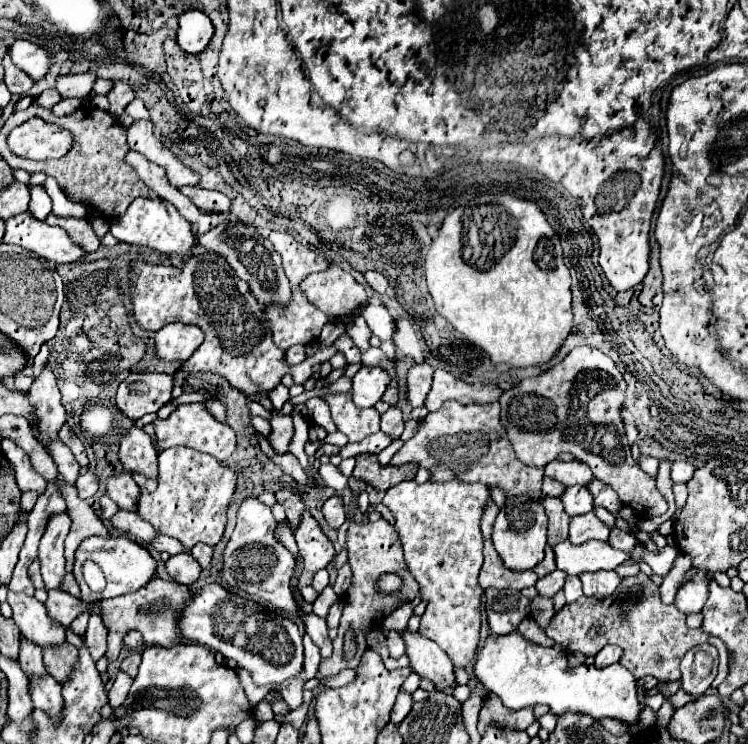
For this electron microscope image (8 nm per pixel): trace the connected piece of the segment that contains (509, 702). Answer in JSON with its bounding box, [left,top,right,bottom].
[474,633,644,725]

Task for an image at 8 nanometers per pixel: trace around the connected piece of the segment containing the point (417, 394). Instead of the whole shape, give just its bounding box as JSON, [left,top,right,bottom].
[408,363,434,407]

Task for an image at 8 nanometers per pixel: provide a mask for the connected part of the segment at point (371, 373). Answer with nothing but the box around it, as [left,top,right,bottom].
[352,365,388,407]

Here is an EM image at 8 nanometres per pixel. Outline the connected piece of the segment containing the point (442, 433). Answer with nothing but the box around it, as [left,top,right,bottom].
[390,401,542,499]

